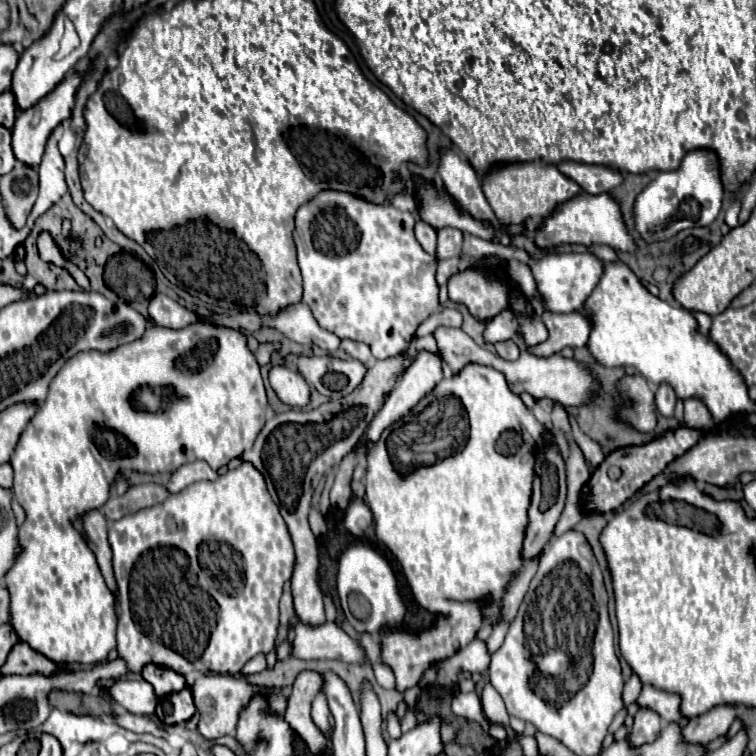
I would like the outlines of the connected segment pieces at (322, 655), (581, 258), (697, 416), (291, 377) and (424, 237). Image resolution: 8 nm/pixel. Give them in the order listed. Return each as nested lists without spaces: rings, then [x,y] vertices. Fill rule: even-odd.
[[[298,622],[290,654],[294,658],[309,656],[309,659],[336,659],[348,664],[364,660],[364,648],[334,622],[324,622],[316,628]]]
[[[564,252],[564,254],[550,254],[542,260],[530,260],[532,274],[536,278],[536,286],[544,296],[544,302],[528,298],[528,314],[540,314],[542,310],[550,312],[574,312],[584,306],[584,300],[592,294],[592,288],[600,282],[604,274],[604,262],[594,252]]]
[[[684,400],[684,424],[688,428],[702,428],[710,430],[714,426],[712,414],[708,412],[708,406],[702,400]]]
[[[274,366],[270,370],[270,384],[278,394],[278,398],[290,406],[300,408],[300,406],[306,406],[310,400],[310,388],[306,380],[294,370]]]
[[[418,222],[414,226],[414,234],[416,234],[416,240],[420,242],[420,246],[434,256],[434,250],[436,250],[436,230],[424,222]]]

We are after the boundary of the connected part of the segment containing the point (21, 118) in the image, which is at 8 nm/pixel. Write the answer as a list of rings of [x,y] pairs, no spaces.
[[[74,72],[70,76],[66,76],[54,90],[52,94],[44,96],[36,106],[32,106],[30,110],[26,112],[20,112],[16,116],[16,124],[12,128],[12,148],[14,148],[14,156],[18,162],[22,164],[28,164],[30,168],[38,168],[40,166],[40,160],[42,160],[42,154],[44,154],[44,146],[46,146],[46,140],[52,132],[52,128],[64,120],[70,118],[70,112],[72,112],[72,106],[74,106],[74,92],[80,84],[80,72]]]

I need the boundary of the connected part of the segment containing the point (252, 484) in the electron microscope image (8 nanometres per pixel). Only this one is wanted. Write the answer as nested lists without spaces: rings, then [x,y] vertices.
[[[244,462],[236,470],[228,470],[228,474],[220,476],[214,482],[202,480],[202,482],[190,484],[188,488],[184,488],[184,492],[172,494],[162,504],[144,508],[136,514],[130,514],[130,516],[116,520],[112,524],[112,528],[108,530],[108,542],[110,542],[112,554],[114,554],[114,578],[116,578],[118,604],[120,604],[118,646],[116,648],[120,652],[120,658],[124,658],[128,662],[130,672],[140,672],[146,664],[152,662],[158,666],[172,668],[180,674],[188,674],[194,670],[196,672],[208,672],[210,670],[210,672],[218,672],[218,674],[238,674],[250,658],[254,658],[260,652],[268,654],[274,648],[276,630],[278,630],[278,602],[280,602],[284,582],[290,580],[290,576],[292,576],[294,546],[292,546],[292,538],[288,534],[288,528],[286,528],[286,524],[278,512],[278,506],[270,498],[264,476],[250,462]]]

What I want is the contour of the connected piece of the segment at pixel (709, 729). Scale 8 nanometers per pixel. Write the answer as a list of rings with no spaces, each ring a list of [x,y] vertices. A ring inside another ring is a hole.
[[[720,704],[706,714],[694,716],[690,724],[684,728],[684,738],[688,742],[702,742],[708,744],[714,738],[728,732],[730,724],[736,718],[736,706],[734,704]]]

